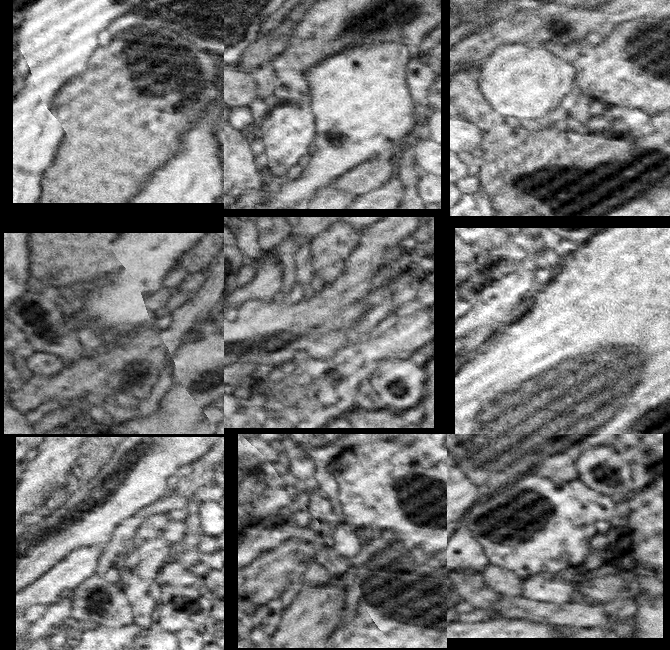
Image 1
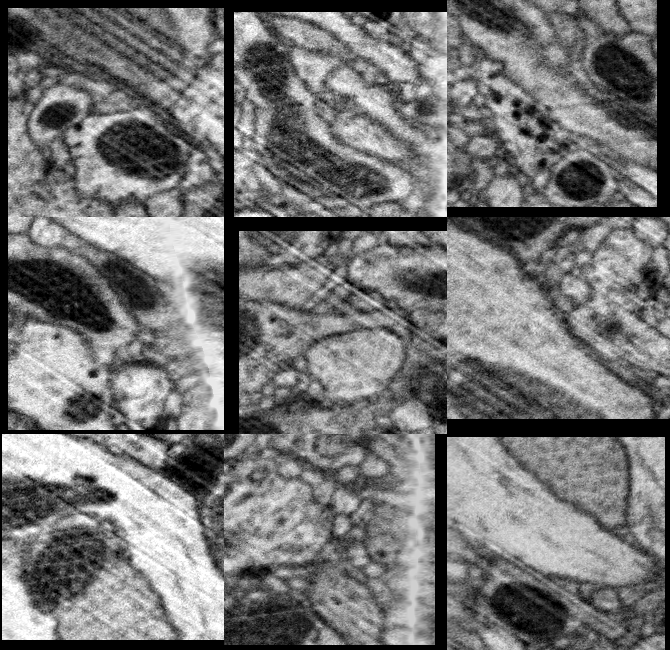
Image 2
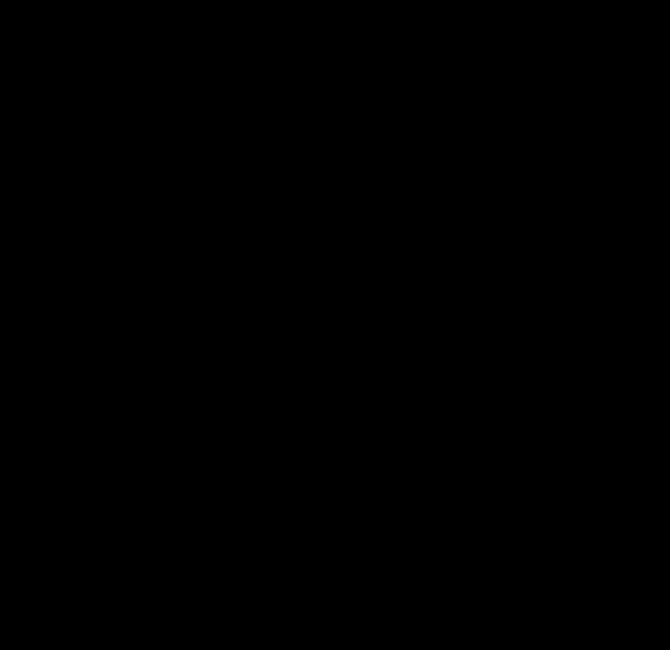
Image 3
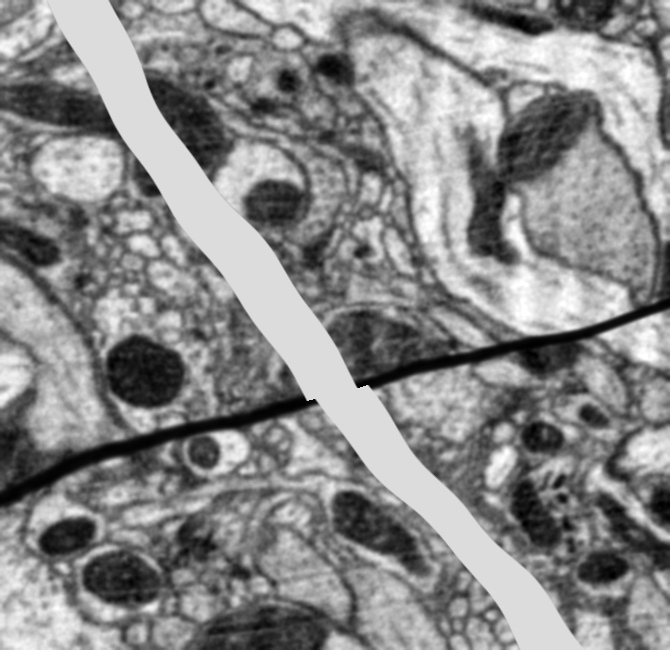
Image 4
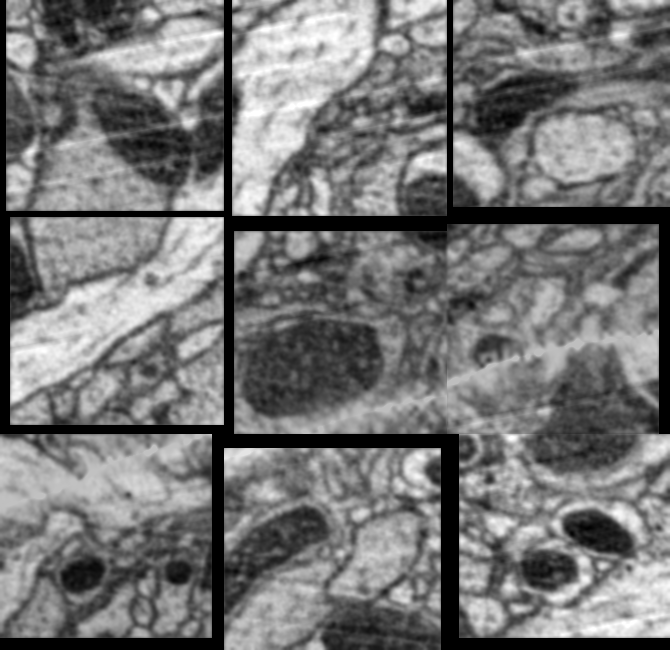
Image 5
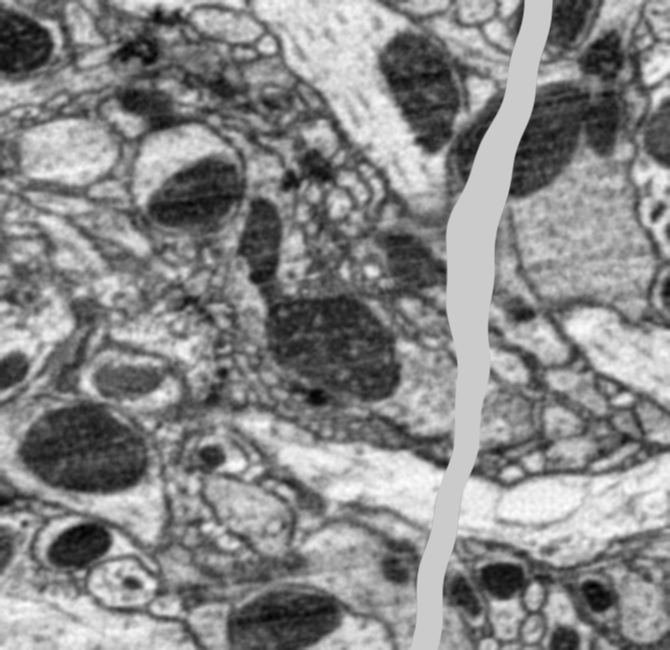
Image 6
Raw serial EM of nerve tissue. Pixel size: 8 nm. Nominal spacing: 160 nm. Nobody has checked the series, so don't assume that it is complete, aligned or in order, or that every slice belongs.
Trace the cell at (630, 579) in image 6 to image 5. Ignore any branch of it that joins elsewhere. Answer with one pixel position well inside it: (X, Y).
(45, 618)

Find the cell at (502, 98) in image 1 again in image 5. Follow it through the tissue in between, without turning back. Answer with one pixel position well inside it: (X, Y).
(577, 148)

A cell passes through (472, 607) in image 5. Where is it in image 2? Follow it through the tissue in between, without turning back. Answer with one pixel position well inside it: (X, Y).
(167, 207)

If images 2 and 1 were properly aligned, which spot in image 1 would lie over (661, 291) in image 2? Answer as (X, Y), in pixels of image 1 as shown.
(425, 255)

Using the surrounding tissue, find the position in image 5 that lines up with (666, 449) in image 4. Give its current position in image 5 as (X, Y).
(4, 466)

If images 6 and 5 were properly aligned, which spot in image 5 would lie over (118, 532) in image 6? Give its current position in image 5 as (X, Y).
(557, 521)

